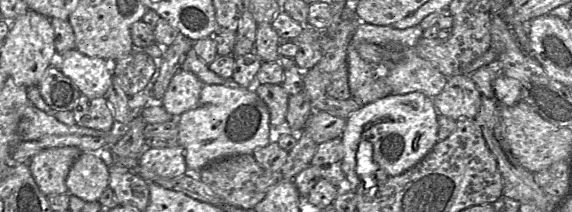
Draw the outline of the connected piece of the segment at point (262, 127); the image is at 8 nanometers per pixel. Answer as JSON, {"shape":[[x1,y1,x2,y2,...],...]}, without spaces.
{"shape":[[204,84,198,104,177,117,177,125,178,143,191,173,222,158,252,154,270,142,269,112,253,88]]}

